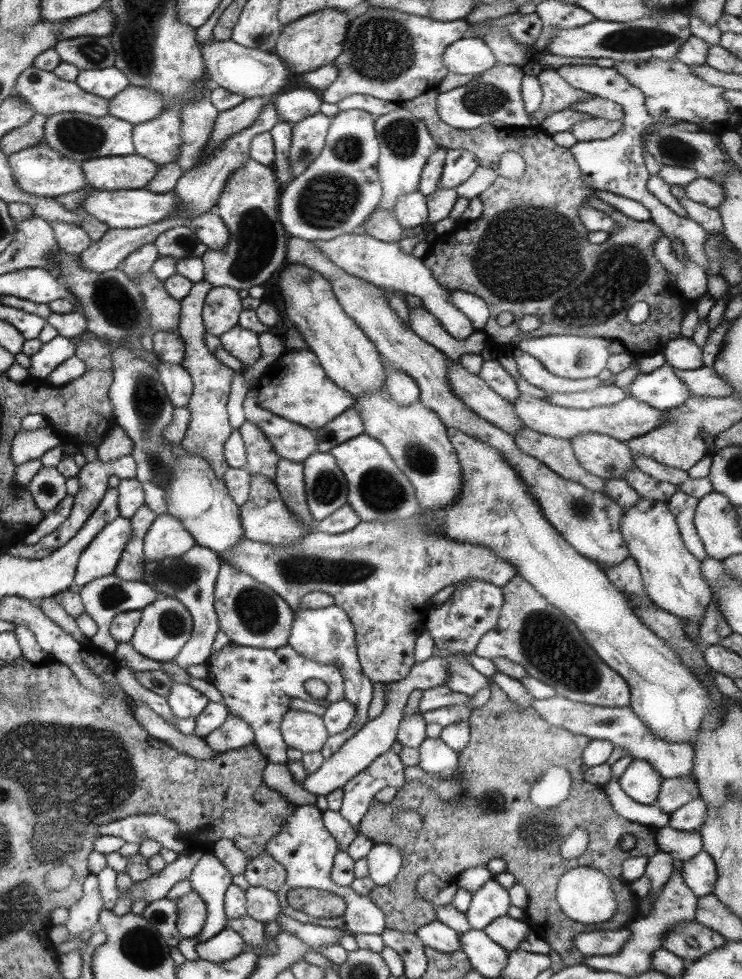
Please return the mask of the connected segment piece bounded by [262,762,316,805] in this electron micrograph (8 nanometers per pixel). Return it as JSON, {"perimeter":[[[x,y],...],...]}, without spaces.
{"perimeter":[[[265,762],[262,770],[263,784],[279,792],[288,803],[294,805],[315,805],[316,796],[301,787],[301,782],[293,779],[286,764]]]}

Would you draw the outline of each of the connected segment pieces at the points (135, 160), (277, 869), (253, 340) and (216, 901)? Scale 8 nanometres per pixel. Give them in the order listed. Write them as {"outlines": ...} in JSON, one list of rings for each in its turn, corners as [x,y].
{"outlines":[[[[135,153],[103,156],[80,163],[85,184],[96,190],[127,191],[145,188],[155,176],[157,165]]],[[[267,853],[245,859],[243,876],[249,887],[262,887],[276,893],[285,881],[285,869]]],[[[235,325],[227,332],[220,334],[218,338],[225,352],[241,361],[240,371],[247,376],[251,366],[259,360],[261,355],[258,334]]],[[[203,853],[191,869],[187,878],[190,888],[203,900],[206,909],[204,926],[196,937],[198,943],[212,938],[226,926],[224,893],[232,884],[231,878],[212,853]]]]}

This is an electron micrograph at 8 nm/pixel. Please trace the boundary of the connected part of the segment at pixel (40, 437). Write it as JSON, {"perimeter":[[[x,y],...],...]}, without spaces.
{"perimeter":[[[49,426],[38,430],[27,430],[26,432],[20,430],[13,438],[10,458],[13,465],[18,466],[23,462],[40,458],[44,452],[61,444],[61,438]]]}

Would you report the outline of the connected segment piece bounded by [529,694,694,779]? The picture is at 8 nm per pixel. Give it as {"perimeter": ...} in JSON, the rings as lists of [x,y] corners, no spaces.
{"perimeter":[[[557,694],[544,699],[533,700],[529,706],[545,721],[554,727],[561,727],[571,734],[580,734],[589,737],[589,740],[603,739],[611,741],[613,746],[627,749],[633,759],[646,760],[662,779],[679,778],[679,776],[692,776],[694,750],[685,742],[667,742],[657,738],[649,732],[649,728],[633,714],[629,706],[621,708],[607,708],[597,705],[567,700]]]}

